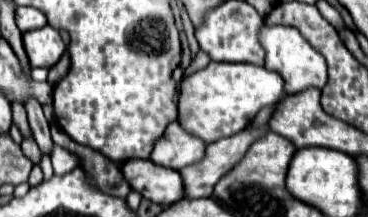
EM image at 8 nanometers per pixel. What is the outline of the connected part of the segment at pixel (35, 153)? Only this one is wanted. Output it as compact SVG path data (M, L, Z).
M23 138L23 142L21 142L21 148L25 150L25 154L27 154L27 156L31 156L33 164L39 164L41 150L39 150L39 146L37 146L37 142L35 142L33 138Z

